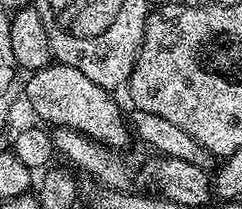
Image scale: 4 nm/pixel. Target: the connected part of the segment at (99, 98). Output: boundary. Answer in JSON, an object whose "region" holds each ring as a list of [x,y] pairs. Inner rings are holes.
{"region":[[[51,62],[48,66],[31,72],[27,76],[28,84],[23,84],[22,95],[28,98],[32,111],[39,122],[52,127],[69,127],[104,147],[121,149],[130,140],[130,127],[126,122],[126,115],[120,112],[115,103],[113,92],[105,87],[94,85],[90,77],[82,77],[79,69],[70,69],[65,63]]]}

